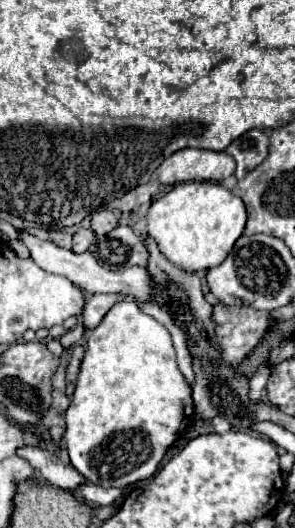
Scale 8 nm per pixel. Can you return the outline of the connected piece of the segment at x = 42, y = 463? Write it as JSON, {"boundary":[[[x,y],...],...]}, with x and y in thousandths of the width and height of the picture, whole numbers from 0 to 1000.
{"boundary":[[[78,847],[58,858],[132,892],[139,907],[153,907],[159,915],[173,915],[200,926],[254,930],[254,926],[268,926],[268,919],[295,915],[295,907],[241,877],[207,873],[193,862],[166,862],[166,854],[153,854],[153,850]]]}

